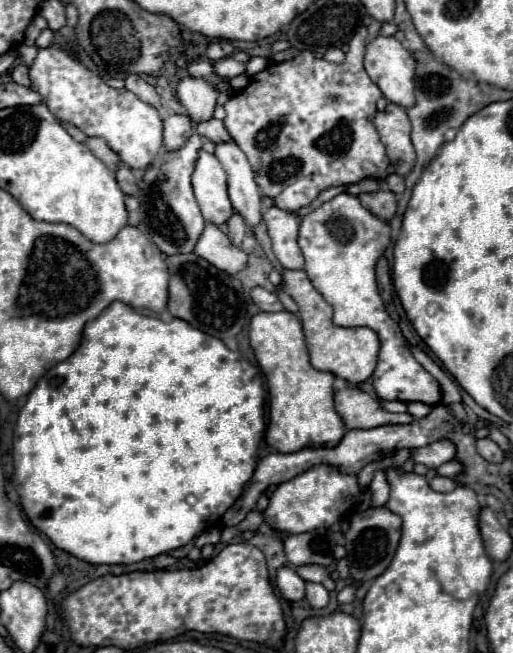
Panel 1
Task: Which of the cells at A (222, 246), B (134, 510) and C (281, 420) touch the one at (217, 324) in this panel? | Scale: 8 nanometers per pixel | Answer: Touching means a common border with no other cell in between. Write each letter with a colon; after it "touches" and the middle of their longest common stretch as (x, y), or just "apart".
A: touches (213, 264)
B: touches (199, 329)
C: touches (249, 321)

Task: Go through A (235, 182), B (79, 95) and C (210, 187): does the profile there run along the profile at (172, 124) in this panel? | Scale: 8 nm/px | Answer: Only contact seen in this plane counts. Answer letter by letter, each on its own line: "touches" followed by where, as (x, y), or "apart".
A: apart
B: touches (162, 132)
C: apart

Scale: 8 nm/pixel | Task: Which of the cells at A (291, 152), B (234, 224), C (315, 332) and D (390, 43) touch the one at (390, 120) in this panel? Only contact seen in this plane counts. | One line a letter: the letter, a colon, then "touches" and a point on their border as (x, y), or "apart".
A: touches (379, 137)
B: apart
C: apart
D: touches (397, 104)

